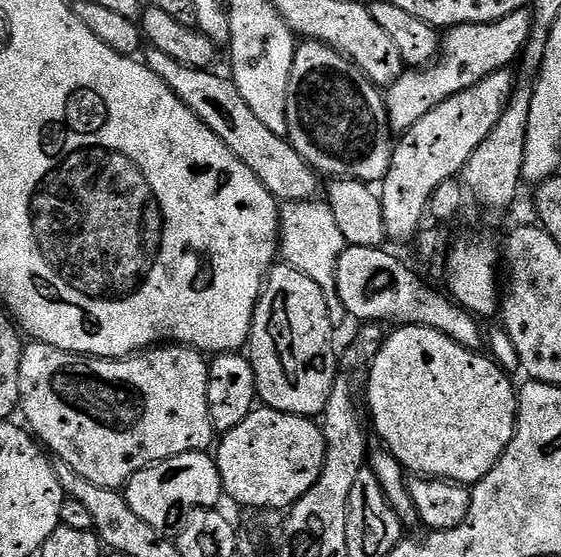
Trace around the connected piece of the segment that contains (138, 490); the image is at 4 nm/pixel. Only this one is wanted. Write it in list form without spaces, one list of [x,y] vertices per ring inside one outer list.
[[[201,451],[183,453],[159,461],[156,465],[147,465],[128,480],[123,495],[133,508],[134,515],[138,515],[138,519],[150,523],[154,531],[167,534],[172,531],[168,529],[179,530],[197,509],[216,509],[225,492],[215,456]]]

